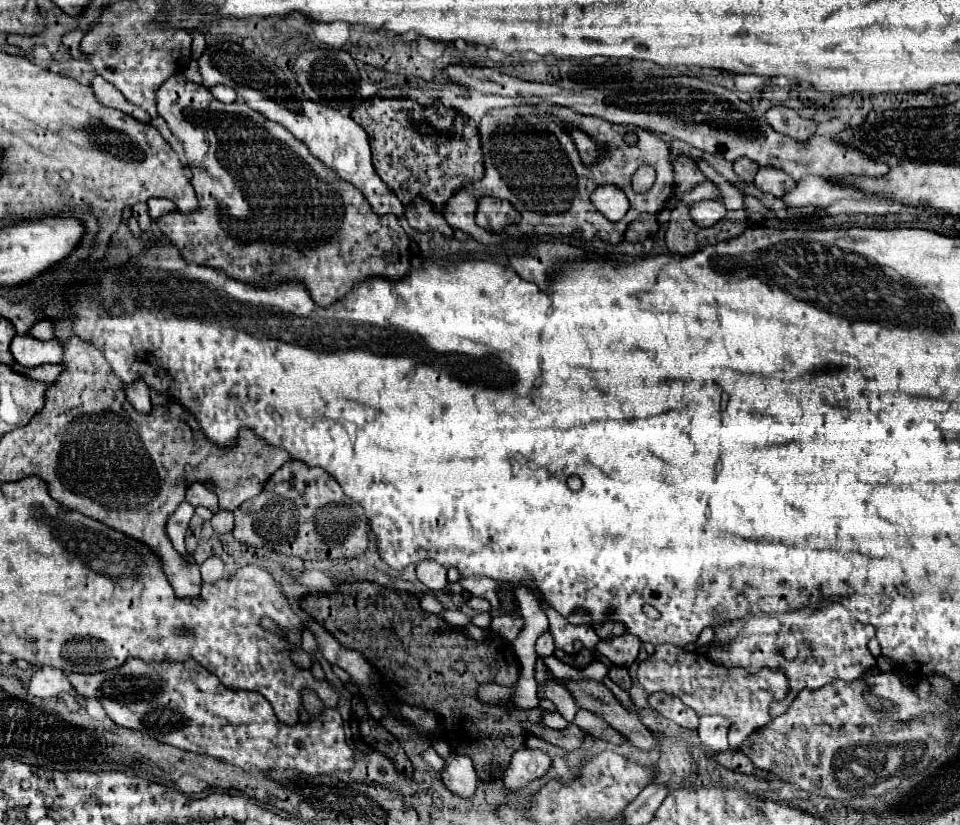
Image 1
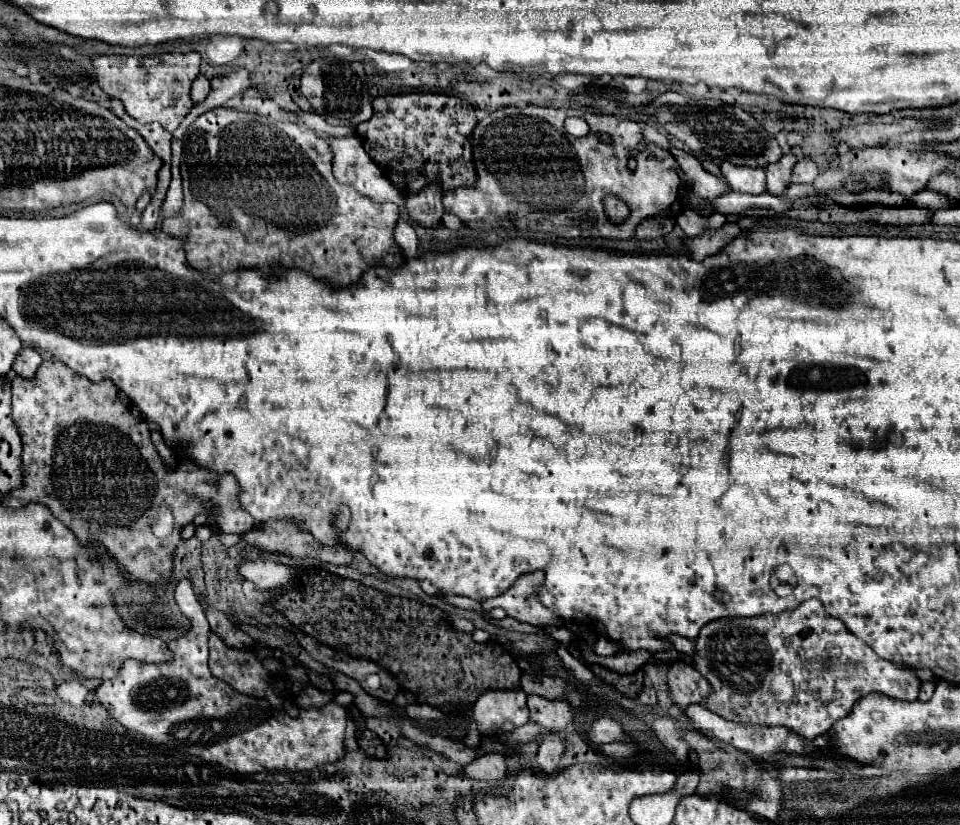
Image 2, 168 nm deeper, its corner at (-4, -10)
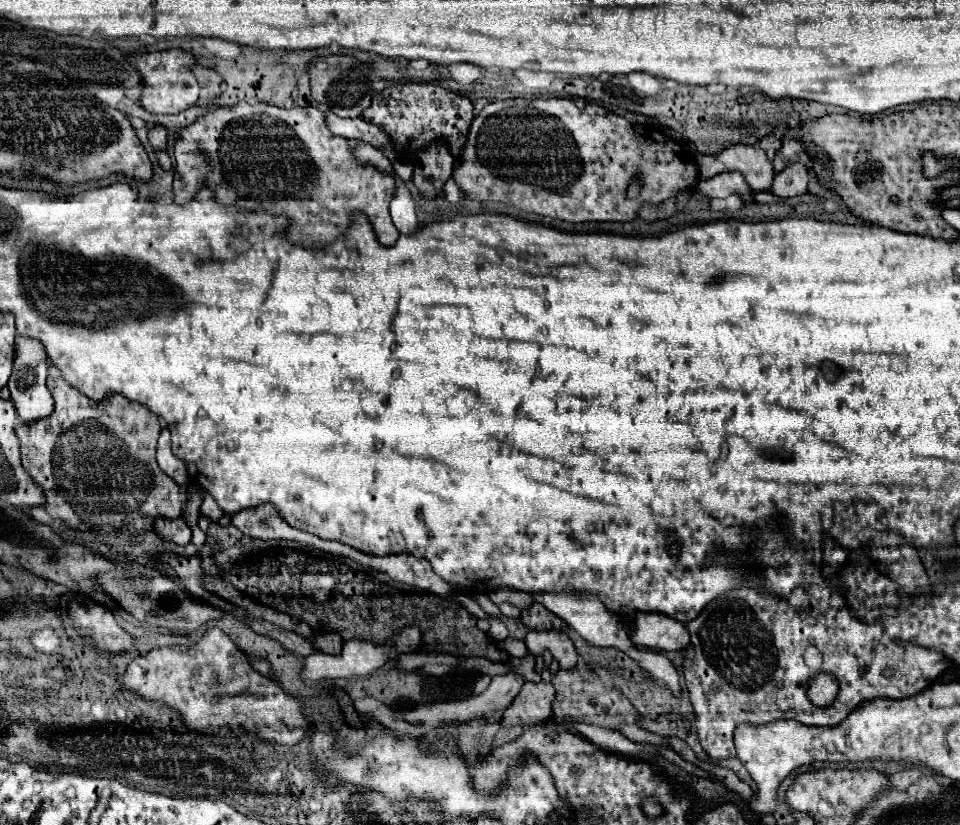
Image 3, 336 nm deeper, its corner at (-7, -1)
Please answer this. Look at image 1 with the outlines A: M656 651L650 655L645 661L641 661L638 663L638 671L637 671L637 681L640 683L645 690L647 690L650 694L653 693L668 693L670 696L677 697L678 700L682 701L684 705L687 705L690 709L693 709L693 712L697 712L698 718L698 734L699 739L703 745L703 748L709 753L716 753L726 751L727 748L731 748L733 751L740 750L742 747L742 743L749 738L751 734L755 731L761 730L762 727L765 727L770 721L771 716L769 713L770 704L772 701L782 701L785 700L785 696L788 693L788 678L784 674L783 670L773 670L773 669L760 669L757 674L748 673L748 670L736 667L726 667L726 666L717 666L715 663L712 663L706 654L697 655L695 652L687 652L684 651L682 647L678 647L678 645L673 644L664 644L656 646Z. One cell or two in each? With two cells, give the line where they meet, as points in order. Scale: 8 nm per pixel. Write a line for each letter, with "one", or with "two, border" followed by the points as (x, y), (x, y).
A: two, border (699, 717), (703, 714), (716, 714), (724, 716), (730, 722), (726, 740), (727, 747)

